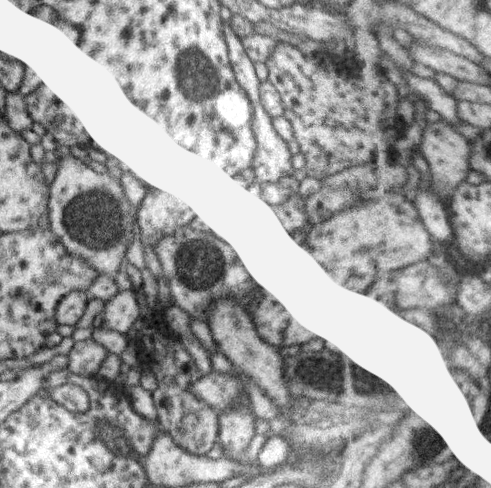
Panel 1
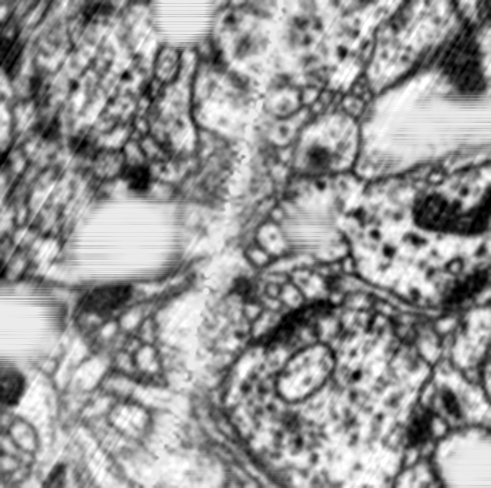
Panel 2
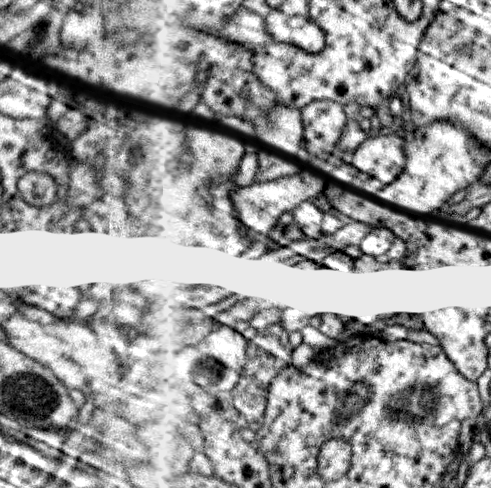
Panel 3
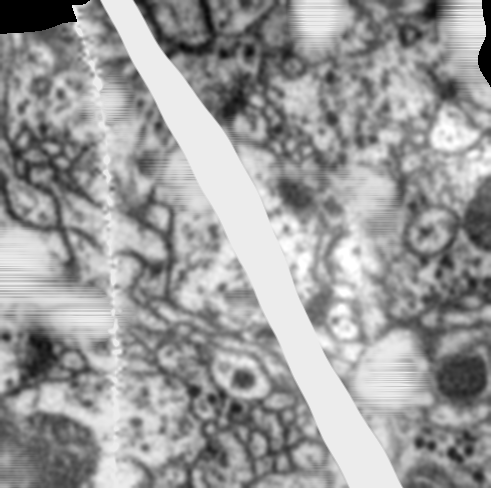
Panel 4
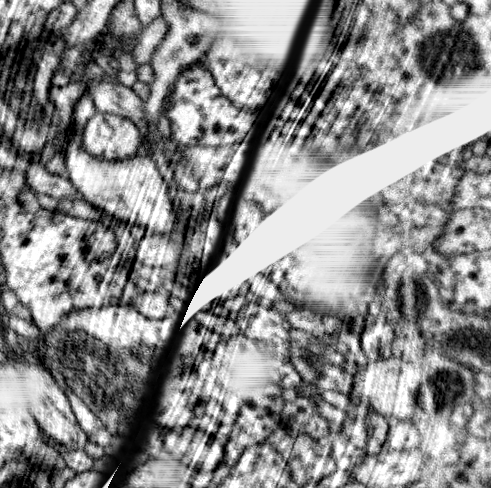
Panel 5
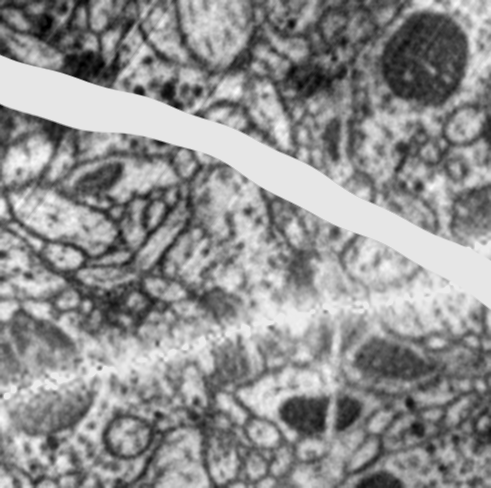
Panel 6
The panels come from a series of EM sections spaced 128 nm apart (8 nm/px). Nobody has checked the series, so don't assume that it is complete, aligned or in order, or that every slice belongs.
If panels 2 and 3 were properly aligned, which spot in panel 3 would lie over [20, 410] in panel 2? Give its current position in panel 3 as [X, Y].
[56, 431]

